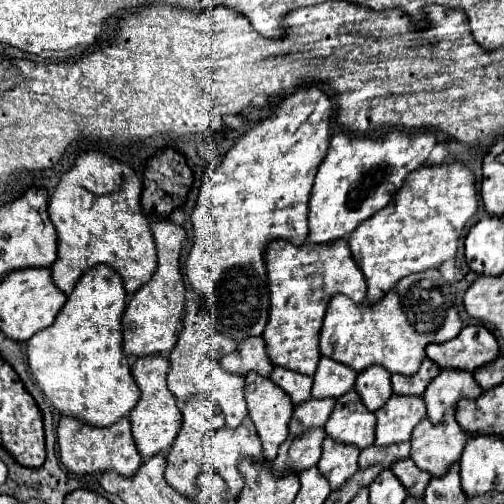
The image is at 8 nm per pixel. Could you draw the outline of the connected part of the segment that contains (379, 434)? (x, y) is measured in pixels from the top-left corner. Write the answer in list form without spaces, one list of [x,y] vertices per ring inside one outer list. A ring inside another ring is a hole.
[[[391,396],[389,402],[375,412],[375,446],[385,448],[391,444],[401,444],[411,438],[413,428],[425,418],[423,398],[399,398]]]

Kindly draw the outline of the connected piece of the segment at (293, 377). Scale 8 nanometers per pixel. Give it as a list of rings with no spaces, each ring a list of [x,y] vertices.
[[[275,366],[273,374],[269,378],[273,384],[277,384],[279,388],[283,388],[287,392],[293,406],[299,406],[311,398],[311,384],[313,384],[311,376],[303,376],[303,374],[297,374],[293,370]]]

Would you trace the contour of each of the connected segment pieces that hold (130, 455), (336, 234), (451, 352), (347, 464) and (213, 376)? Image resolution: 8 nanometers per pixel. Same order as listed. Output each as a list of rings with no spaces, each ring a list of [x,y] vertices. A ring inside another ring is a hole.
[[[61,418],[57,426],[57,442],[59,442],[59,456],[63,466],[73,474],[93,474],[93,472],[119,472],[119,476],[131,478],[137,468],[141,466],[139,452],[135,450],[135,442],[131,438],[131,424],[129,420],[119,420],[115,426],[109,428],[91,428],[75,418]]]
[[[393,130],[377,138],[365,136],[333,136],[329,152],[319,166],[309,200],[309,242],[331,244],[347,238],[361,222],[387,206],[397,188],[403,186],[407,174],[425,164],[437,138],[433,134],[417,134],[409,140],[403,130]]]
[[[467,326],[457,338],[445,344],[427,346],[427,358],[441,366],[441,370],[473,372],[499,356],[495,336],[483,326]]]
[[[325,438],[323,456],[317,468],[331,484],[331,490],[339,490],[357,472],[357,458],[359,450],[355,450],[355,446],[339,446],[339,442]]]
[[[205,358],[195,376],[193,376],[197,394],[211,396],[217,400],[225,414],[225,426],[227,428],[237,428],[243,418],[247,416],[247,406],[245,406],[245,378],[229,374],[221,368],[217,360]],[[207,370],[207,372],[205,372]]]

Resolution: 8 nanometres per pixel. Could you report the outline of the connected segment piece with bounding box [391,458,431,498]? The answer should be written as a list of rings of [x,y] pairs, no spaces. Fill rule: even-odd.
[[[411,458],[401,460],[401,462],[395,462],[391,470],[393,470],[393,474],[401,480],[401,484],[405,486],[405,490],[407,490],[407,494],[409,494],[411,498],[421,498],[421,496],[423,496],[427,484],[429,484],[429,480],[431,480],[431,476],[429,476],[427,472],[419,470],[419,468],[415,466],[415,462],[411,462]]]

